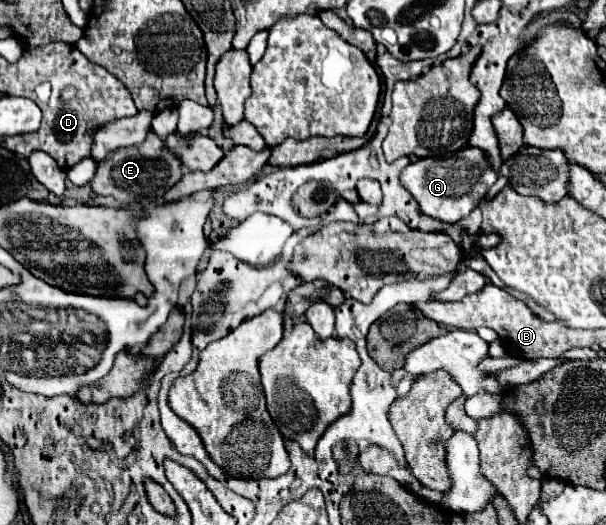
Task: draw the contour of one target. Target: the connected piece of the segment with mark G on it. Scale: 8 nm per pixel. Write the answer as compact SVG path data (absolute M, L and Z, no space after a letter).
M463 147L449 157L425 157L409 163L401 171L401 185L409 189L423 215L439 219L443 223L457 223L465 219L475 205L487 195L487 189L495 183L497 173L489 169L481 149Z

